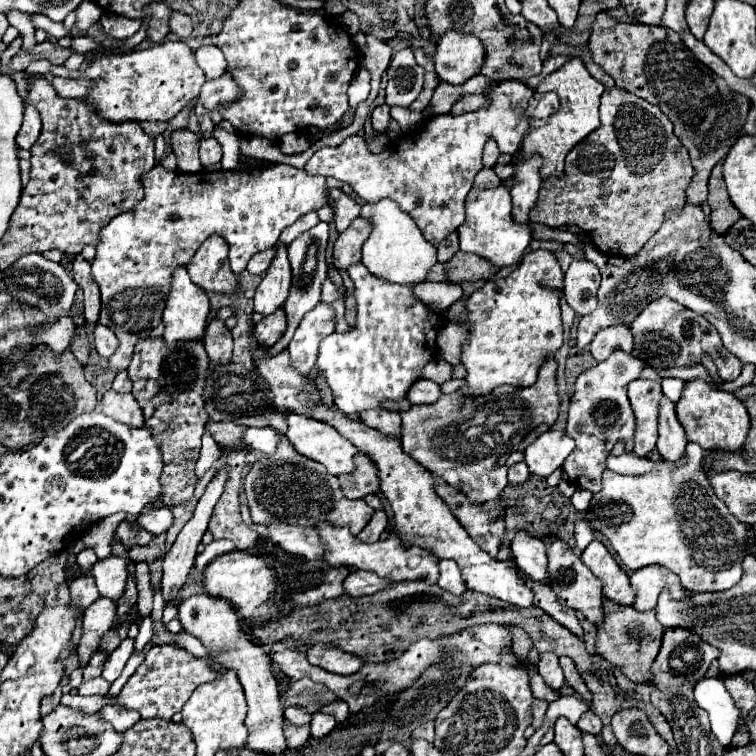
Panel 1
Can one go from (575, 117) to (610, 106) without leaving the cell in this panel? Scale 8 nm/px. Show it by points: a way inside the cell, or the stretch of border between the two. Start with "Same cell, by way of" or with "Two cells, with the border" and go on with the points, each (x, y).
Two cells, with the border (543, 179), (561, 176), (568, 152), (578, 142), (586, 138), (588, 134), (591, 134), (596, 128), (600, 127), (599, 107), (605, 90)

